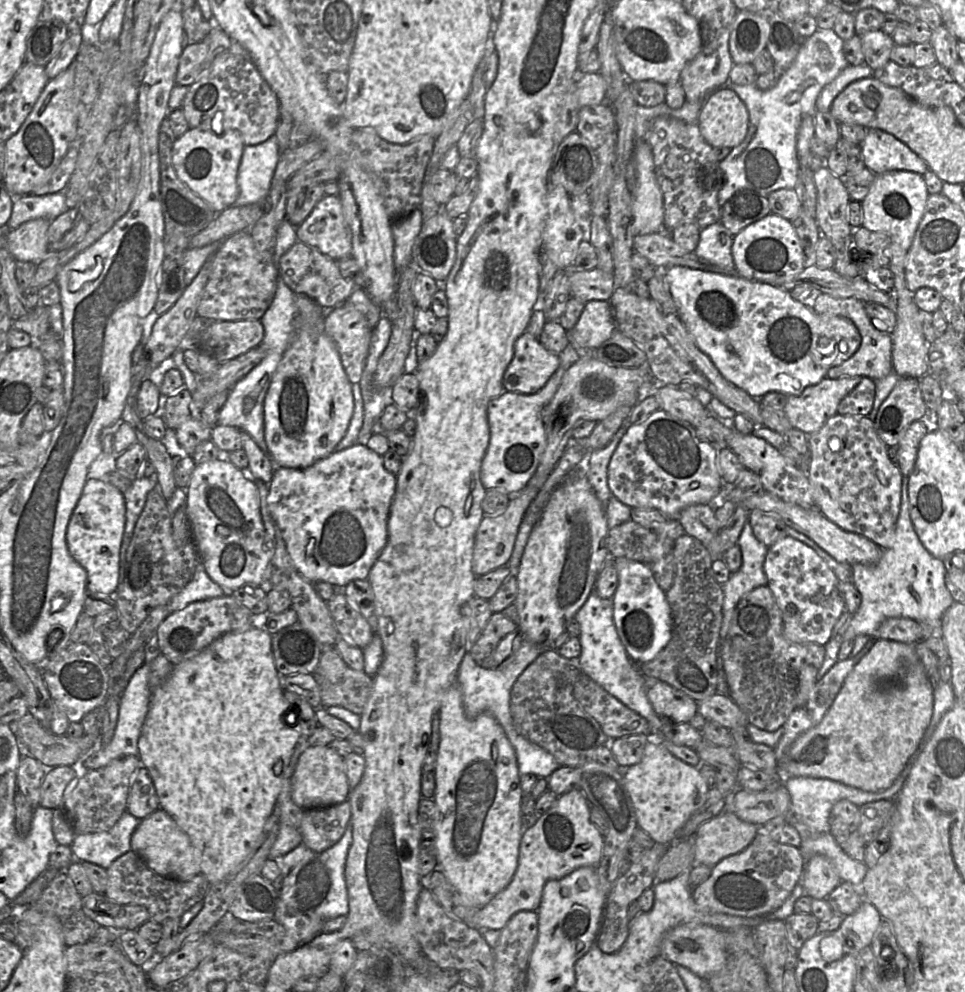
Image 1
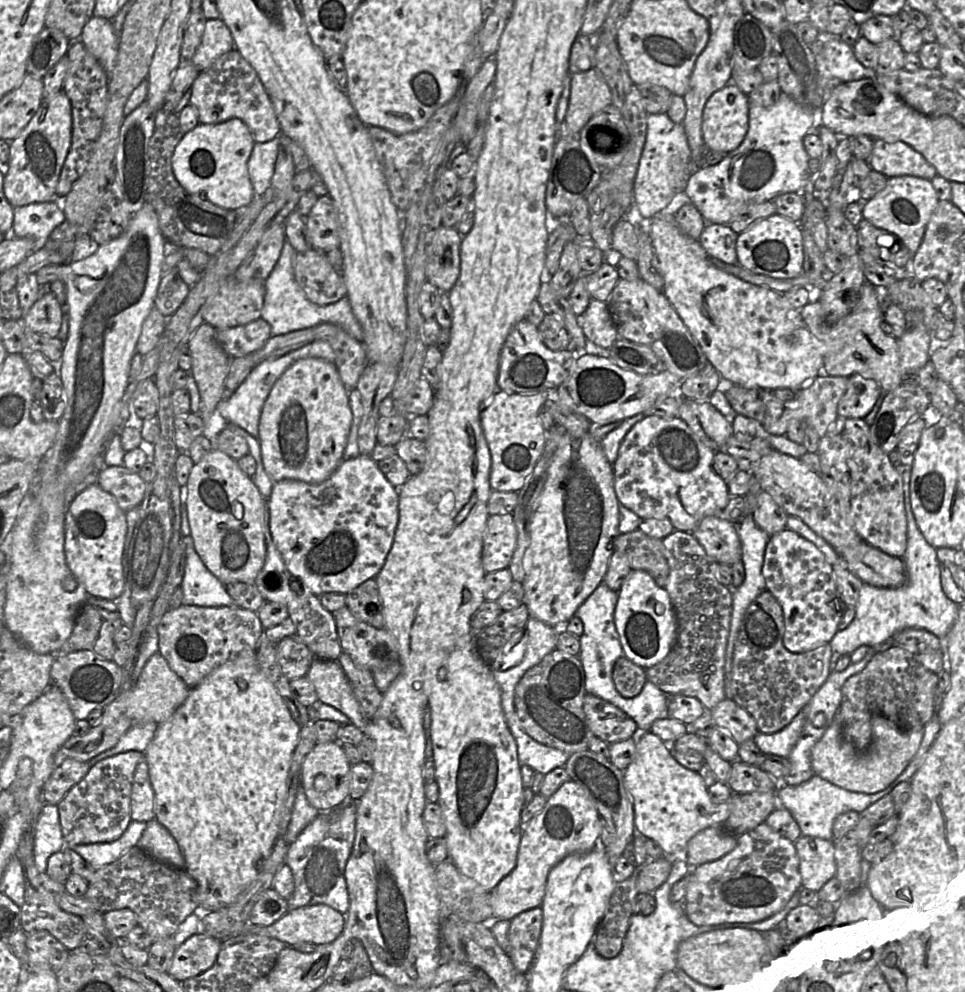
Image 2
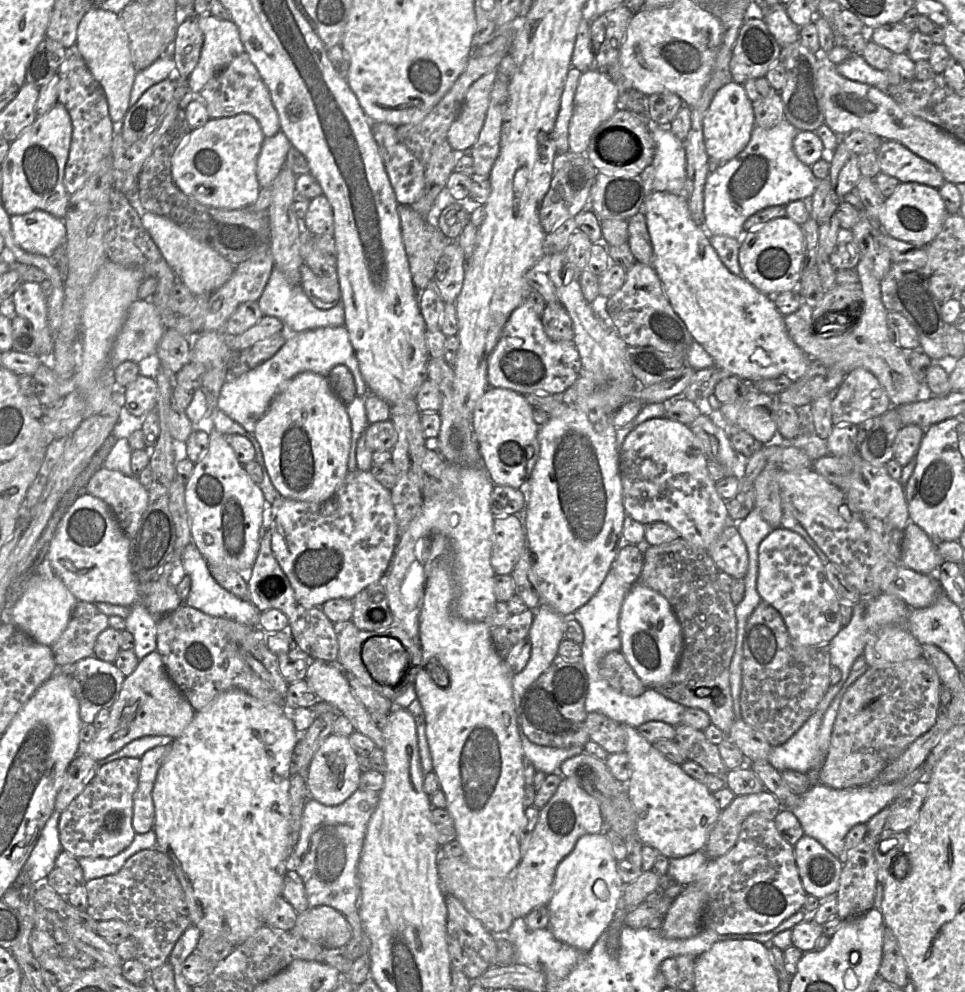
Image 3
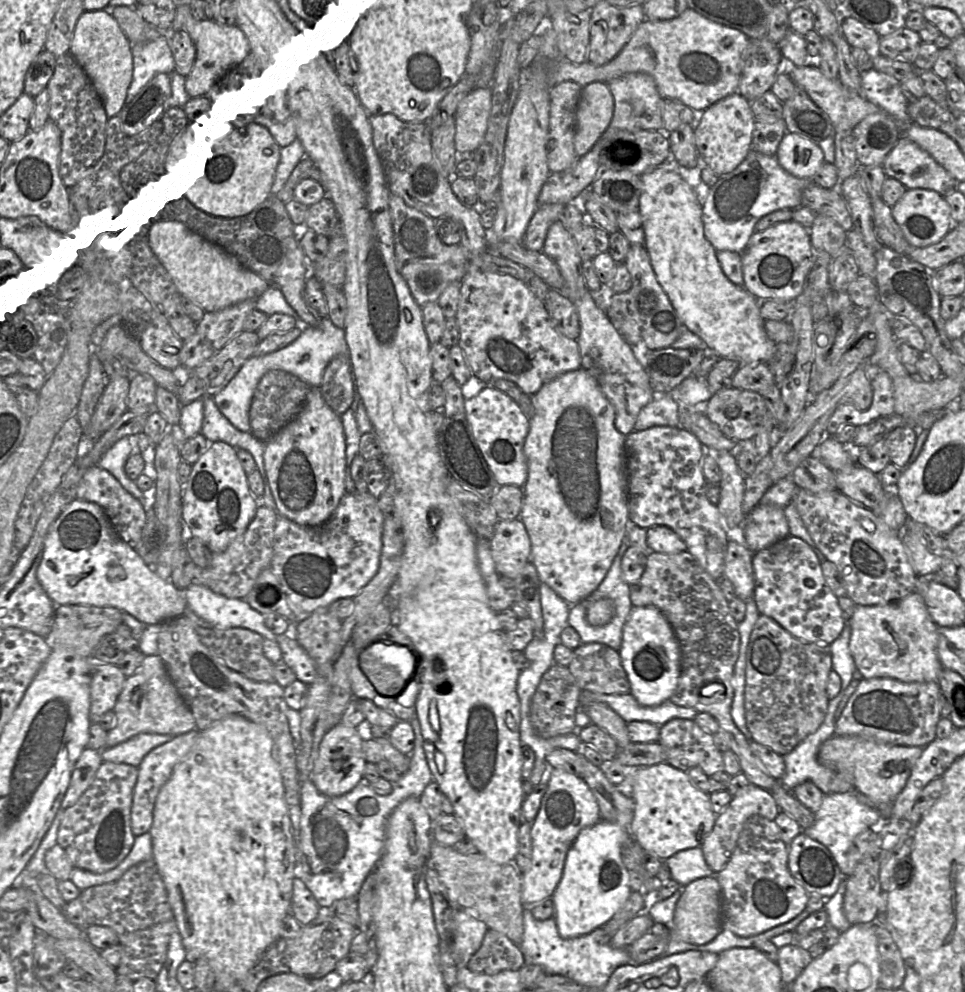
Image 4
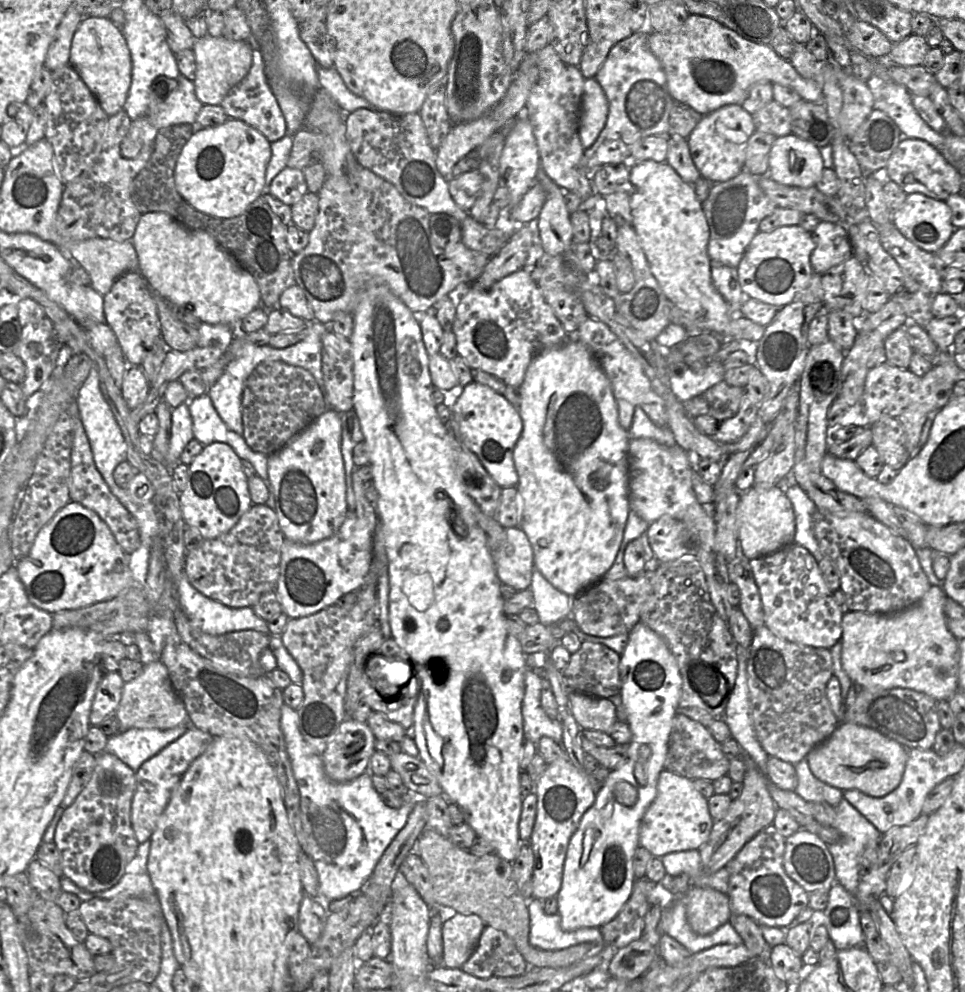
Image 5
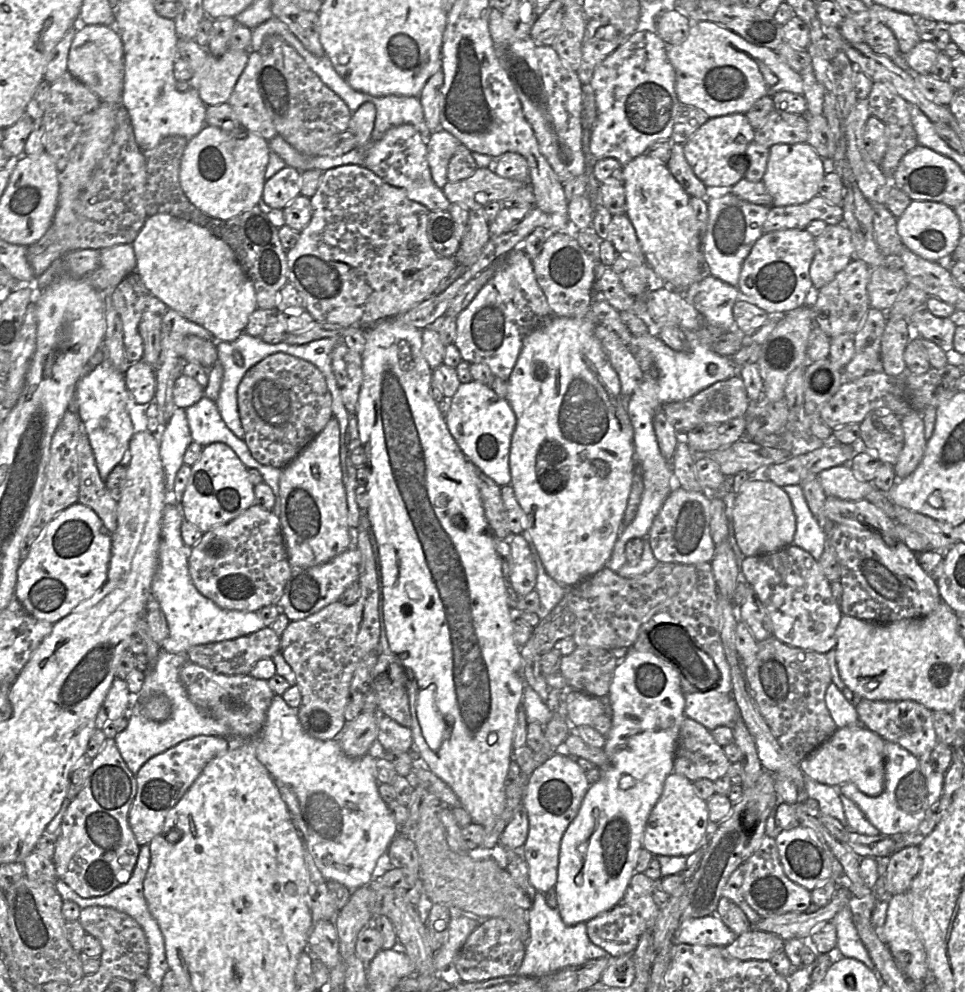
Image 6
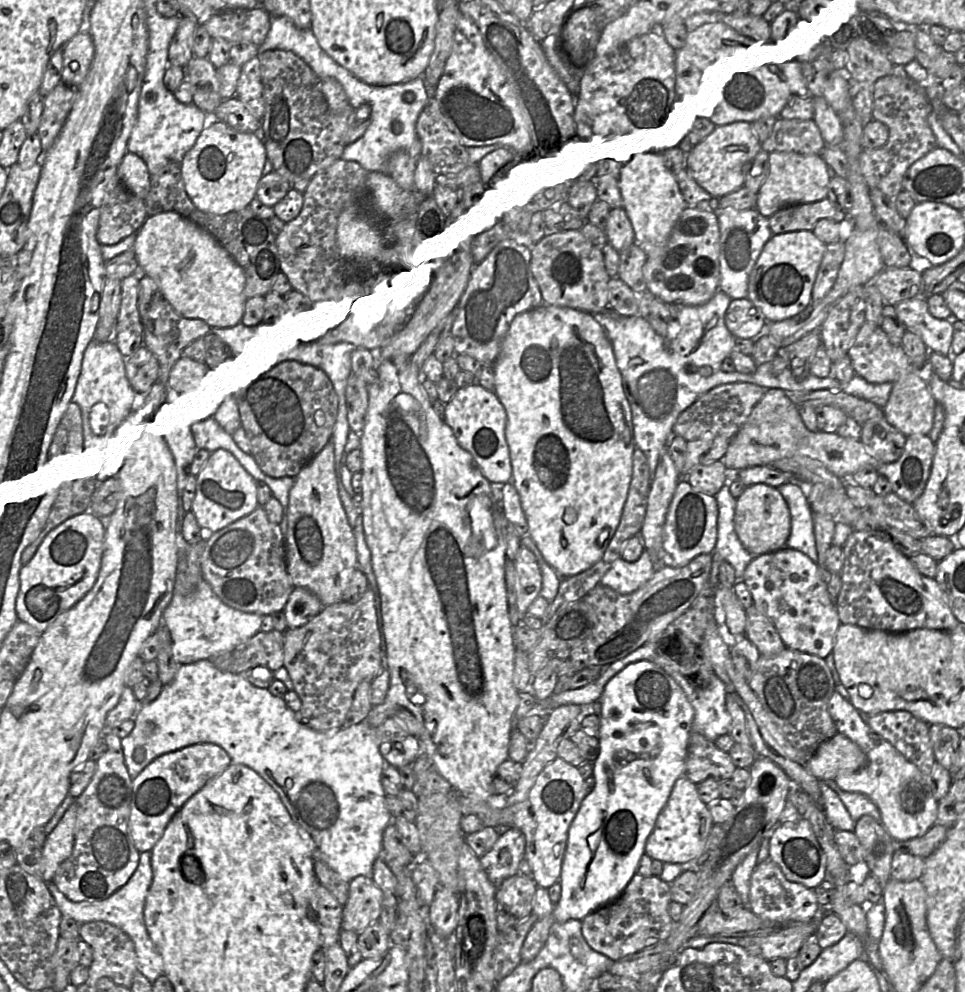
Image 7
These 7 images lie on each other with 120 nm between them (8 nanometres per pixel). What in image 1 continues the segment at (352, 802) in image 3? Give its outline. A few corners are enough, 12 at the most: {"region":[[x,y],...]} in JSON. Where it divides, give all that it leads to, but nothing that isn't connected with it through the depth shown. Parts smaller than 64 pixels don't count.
{"region":[[353,831],[279,860],[273,919],[299,946],[348,914]]}

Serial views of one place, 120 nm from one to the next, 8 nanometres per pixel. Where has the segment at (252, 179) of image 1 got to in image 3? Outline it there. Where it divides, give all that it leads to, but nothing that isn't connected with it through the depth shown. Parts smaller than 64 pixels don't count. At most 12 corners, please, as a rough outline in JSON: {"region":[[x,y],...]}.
{"region":[[281,129],[265,138],[257,161],[261,188],[286,165],[292,144]]}

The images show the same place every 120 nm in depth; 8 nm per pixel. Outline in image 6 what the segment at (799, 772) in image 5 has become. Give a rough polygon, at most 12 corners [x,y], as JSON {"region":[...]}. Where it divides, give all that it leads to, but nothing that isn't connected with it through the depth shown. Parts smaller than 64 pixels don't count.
{"region":[[805,776],[805,792],[821,814],[847,826],[843,804],[833,786]]}

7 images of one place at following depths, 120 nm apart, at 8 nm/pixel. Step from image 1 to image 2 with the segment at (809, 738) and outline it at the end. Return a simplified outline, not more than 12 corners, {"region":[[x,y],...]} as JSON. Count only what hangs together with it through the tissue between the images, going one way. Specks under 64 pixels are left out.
{"region":[[839,711],[811,752],[814,775],[874,795],[899,784],[924,728],[884,716],[859,752]]}

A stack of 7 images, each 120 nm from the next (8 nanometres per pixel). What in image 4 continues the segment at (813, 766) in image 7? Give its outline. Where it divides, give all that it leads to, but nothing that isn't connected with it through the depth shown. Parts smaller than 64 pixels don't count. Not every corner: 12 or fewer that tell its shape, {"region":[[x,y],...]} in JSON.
{"region":[[833,735],[817,761],[877,804],[882,822],[924,747]]}

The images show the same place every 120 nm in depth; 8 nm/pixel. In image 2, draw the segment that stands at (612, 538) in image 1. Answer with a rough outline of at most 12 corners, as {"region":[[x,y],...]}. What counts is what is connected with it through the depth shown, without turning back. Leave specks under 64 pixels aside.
{"region":[[636,529],[618,534],[612,548],[632,570],[665,587],[669,566],[662,539]]}

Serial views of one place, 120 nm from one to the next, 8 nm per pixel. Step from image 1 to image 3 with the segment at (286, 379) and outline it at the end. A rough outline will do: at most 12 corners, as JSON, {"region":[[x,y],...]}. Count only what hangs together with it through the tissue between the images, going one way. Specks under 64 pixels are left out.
{"region":[[327,377],[282,385],[252,433],[280,496],[321,503],[351,423]]}

